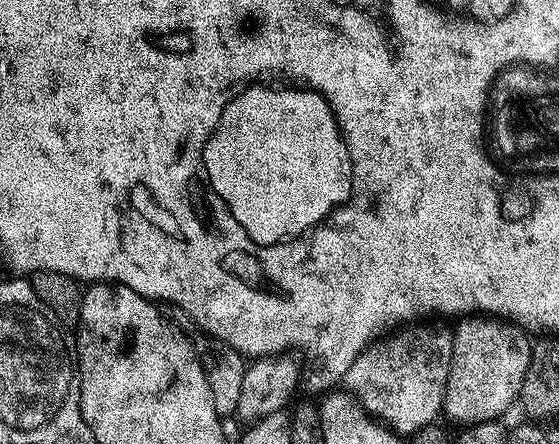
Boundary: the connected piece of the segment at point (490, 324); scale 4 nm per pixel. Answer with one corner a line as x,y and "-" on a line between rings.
463,317
453,327
451,368
445,385
442,414
459,425
493,423
516,406
525,373
531,364
533,346
528,332
494,317

